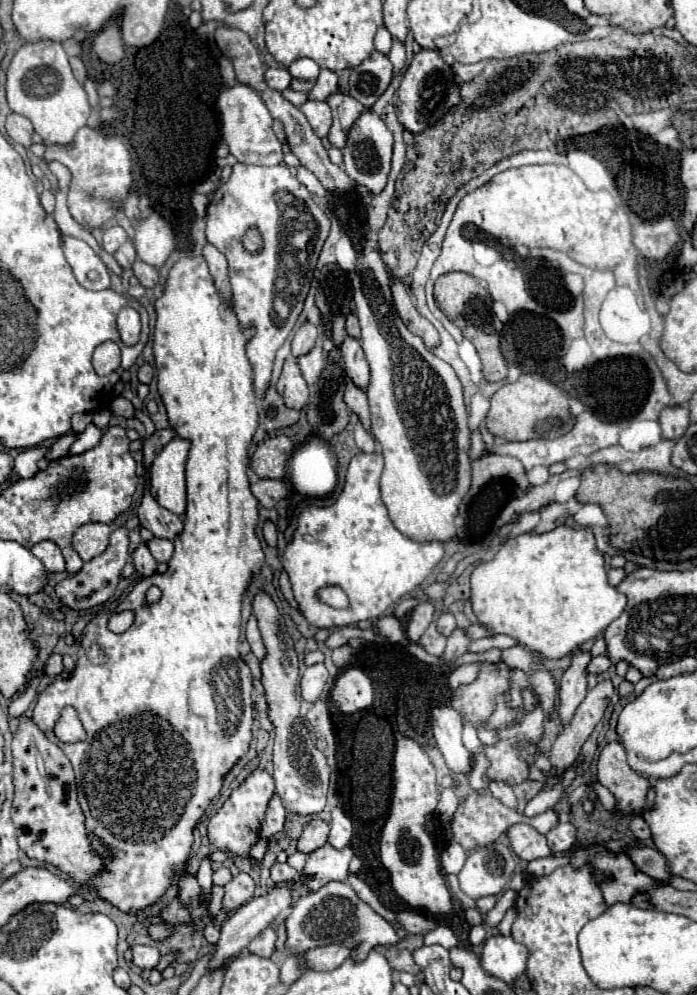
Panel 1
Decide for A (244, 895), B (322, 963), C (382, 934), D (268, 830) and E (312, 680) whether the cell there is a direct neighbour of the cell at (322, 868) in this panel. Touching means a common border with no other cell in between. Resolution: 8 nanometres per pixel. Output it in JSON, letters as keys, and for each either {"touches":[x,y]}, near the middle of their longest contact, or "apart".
{"A":"apart","B":"apart","C":{"touches":[326,885]},"D":"apart","E":"apart"}

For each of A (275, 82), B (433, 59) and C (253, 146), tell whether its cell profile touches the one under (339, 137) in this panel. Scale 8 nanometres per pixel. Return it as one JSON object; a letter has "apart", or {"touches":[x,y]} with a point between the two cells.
{"A":"apart","B":"apart","C":"apart"}

